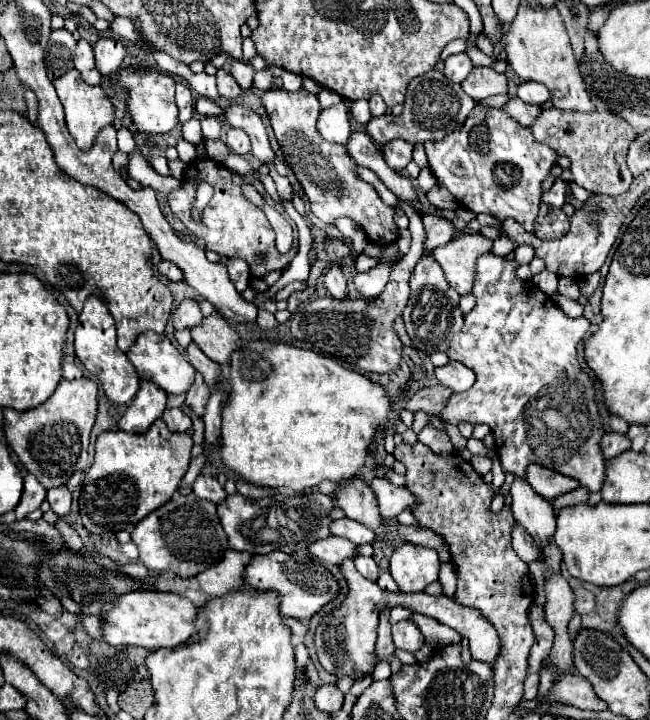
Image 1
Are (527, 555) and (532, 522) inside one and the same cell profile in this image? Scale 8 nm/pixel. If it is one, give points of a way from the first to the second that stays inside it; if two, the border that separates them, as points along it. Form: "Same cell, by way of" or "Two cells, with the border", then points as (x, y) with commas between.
Two cells, with the border (516, 523), (522, 524), (523, 528), (527, 530), (527, 532), (531, 535), (531, 538), (535, 541), (535, 546), (539, 549), (539, 563)

